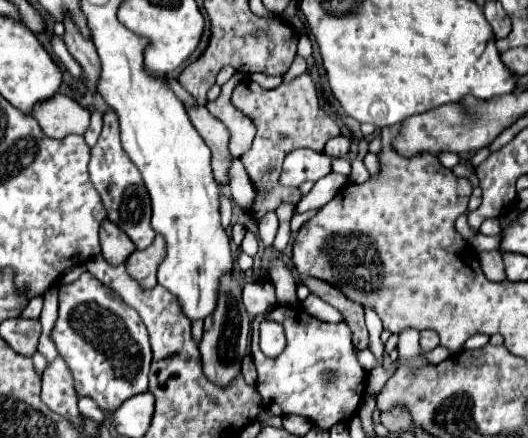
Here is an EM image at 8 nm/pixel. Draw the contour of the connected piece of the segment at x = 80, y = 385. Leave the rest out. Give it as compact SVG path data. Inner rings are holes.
M86 271L74 283L60 287L58 319L50 339L72 373L76 395L94 399L104 413L148 389L152 351L146 327L140 315L120 303L92 273Z

